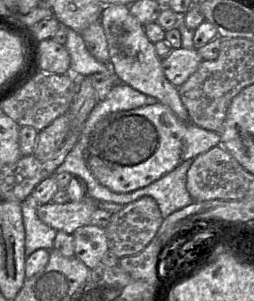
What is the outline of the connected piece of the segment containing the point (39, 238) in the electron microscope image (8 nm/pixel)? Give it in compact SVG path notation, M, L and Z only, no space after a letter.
M31 194L21 204L25 228L25 256L38 249L53 249L57 231L43 223L37 215L38 203Z

